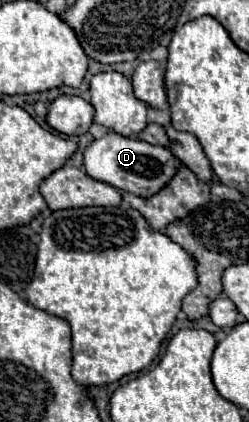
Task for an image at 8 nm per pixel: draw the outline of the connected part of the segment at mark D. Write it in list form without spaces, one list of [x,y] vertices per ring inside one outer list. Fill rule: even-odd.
[[[106,133],[102,139],[94,139],[84,151],[84,167],[92,179],[110,183],[120,191],[134,193],[138,197],[150,197],[158,193],[178,171],[182,161],[166,147],[150,145],[138,137],[124,137],[118,133]]]

